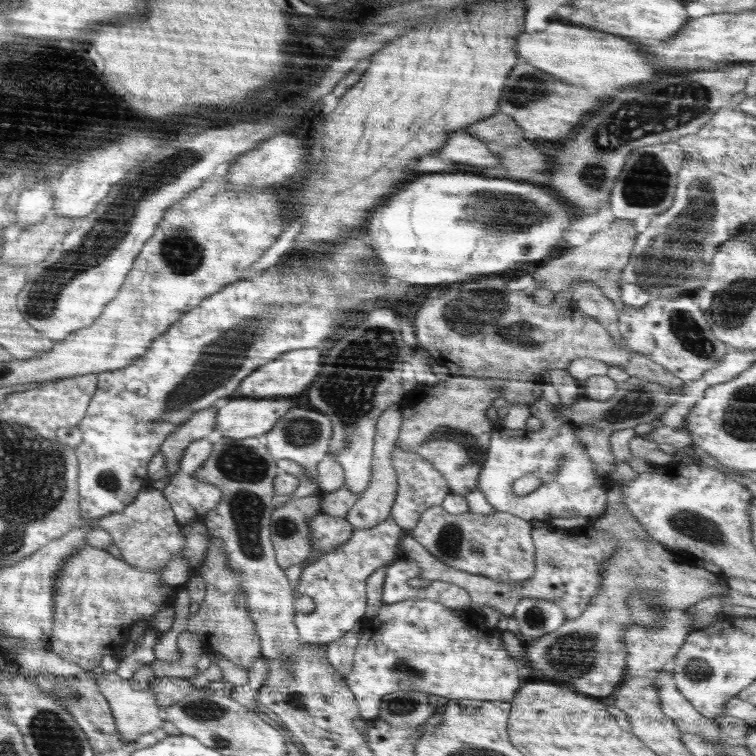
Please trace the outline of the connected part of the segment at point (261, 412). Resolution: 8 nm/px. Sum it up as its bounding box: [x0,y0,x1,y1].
[213,400,296,440]

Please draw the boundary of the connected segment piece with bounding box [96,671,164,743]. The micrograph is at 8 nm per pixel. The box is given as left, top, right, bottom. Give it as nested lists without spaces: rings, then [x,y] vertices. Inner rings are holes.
[[[103,671],[96,679],[99,693],[102,693],[109,703],[124,743],[134,743],[143,734],[161,729],[164,720],[161,718],[160,707],[156,705],[156,693],[152,693],[150,686],[142,691],[135,690],[130,678],[121,678],[115,672]]]

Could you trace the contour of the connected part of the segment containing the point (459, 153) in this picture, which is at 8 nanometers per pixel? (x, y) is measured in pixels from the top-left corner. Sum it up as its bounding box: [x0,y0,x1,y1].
[432,132,499,166]

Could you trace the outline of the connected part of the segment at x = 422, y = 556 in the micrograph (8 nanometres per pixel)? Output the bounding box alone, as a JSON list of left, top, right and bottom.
[399,521,619,620]

